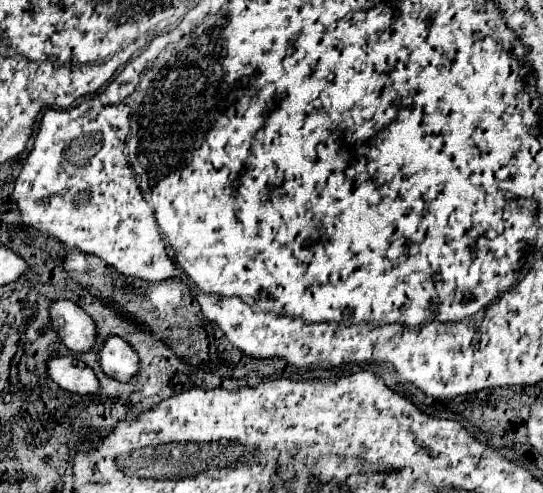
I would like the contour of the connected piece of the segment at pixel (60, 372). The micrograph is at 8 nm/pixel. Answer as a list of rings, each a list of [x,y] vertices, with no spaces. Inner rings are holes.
[[[54,356],[46,364],[48,376],[64,390],[78,394],[92,394],[98,390],[98,378],[90,366],[76,362],[74,356]]]

